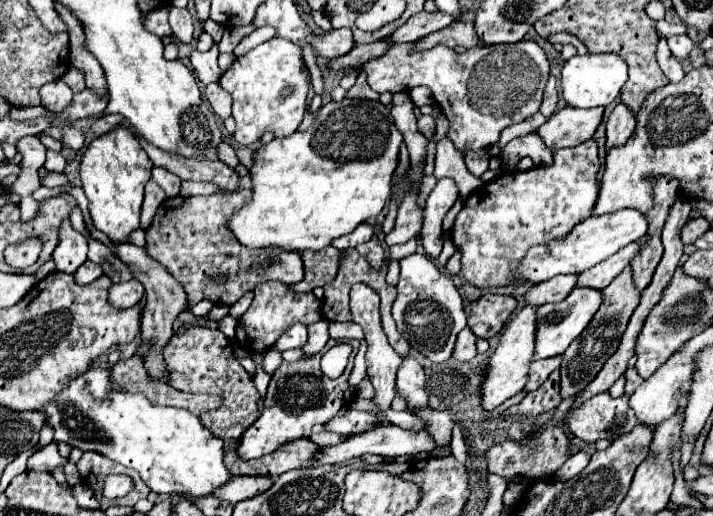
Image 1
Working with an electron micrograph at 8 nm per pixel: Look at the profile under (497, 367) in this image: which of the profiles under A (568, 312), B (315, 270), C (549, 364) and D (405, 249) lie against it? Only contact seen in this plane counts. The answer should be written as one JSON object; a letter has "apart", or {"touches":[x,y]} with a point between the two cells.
{"A":{"touches":[536,333]},"B":"apart","C":{"touches":[529,374]},"D":"apart"}

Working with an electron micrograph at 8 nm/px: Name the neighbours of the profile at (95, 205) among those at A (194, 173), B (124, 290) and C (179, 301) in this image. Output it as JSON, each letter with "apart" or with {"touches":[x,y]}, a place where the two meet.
{"A":{"touches":[149,157]},"B":"apart","C":{"touches":[120,241]}}

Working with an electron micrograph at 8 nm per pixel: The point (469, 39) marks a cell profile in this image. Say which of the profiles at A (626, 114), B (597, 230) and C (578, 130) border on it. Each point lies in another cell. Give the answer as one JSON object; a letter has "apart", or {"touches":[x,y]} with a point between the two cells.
{"A":"apart","B":"apart","C":"apart"}

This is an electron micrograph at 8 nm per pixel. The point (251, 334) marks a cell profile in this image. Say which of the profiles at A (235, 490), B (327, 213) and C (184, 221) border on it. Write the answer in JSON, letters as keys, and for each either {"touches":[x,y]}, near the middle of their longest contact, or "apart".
{"A":"apart","B":"apart","C":{"touches":[272,280]}}

